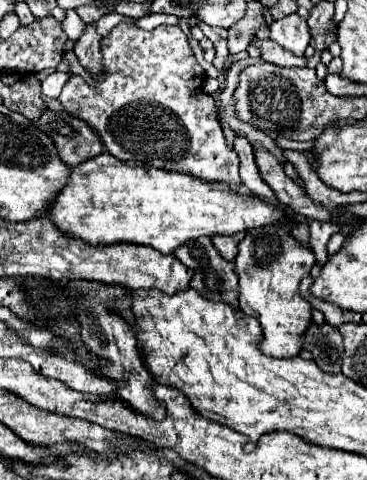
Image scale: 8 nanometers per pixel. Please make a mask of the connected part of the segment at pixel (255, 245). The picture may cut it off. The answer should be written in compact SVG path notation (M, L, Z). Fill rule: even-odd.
M261 226L245 234L217 236L213 246L227 260L233 260L235 254L235 272L239 276L239 304L241 310L249 316L255 316L263 328L261 350L267 356L297 356L301 350L301 334L311 322L311 304L301 298L299 284L311 272L315 256L309 248L299 244L285 226ZM239 244L239 252L237 252Z

